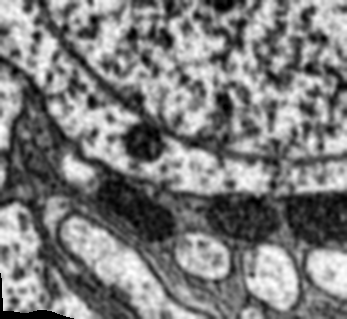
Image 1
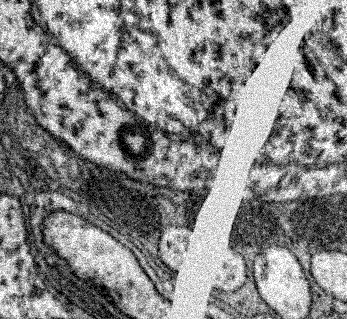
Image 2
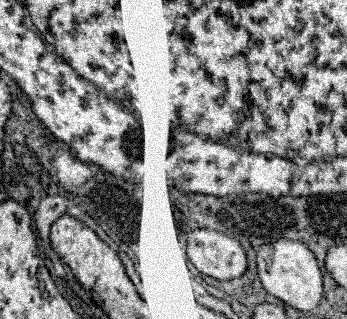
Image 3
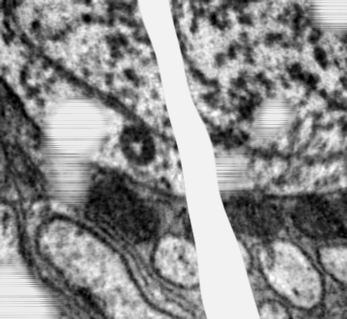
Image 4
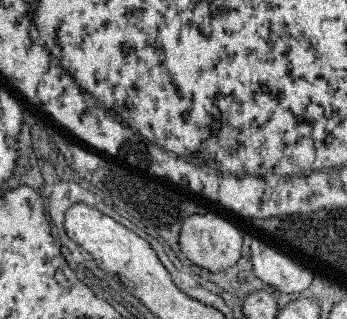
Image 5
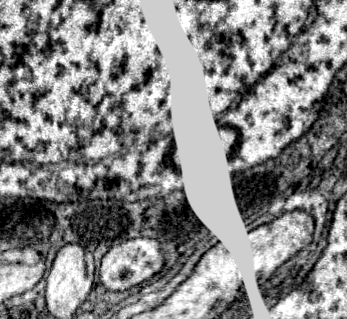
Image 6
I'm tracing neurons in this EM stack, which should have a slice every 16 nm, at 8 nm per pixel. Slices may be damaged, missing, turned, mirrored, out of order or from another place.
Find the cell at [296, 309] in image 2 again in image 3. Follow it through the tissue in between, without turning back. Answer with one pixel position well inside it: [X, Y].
[288, 269]

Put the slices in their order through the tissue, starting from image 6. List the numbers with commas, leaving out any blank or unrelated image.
6, 2, 4, 5, 3, 1

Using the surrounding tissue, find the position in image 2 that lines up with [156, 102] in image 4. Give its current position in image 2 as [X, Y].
[157, 96]

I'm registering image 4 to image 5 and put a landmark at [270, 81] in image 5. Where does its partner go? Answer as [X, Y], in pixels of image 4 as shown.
[300, 65]

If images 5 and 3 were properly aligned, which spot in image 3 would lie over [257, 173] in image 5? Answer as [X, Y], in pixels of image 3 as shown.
[285, 155]

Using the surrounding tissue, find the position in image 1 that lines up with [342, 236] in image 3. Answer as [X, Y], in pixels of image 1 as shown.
[320, 239]

